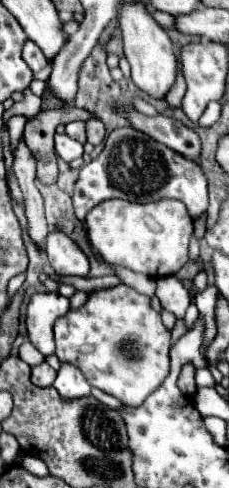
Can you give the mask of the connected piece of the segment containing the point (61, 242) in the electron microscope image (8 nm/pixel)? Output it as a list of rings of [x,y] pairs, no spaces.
[[[55,231],[47,235],[47,257],[51,261],[51,267],[57,275],[77,275],[87,277],[89,273],[89,261],[85,253],[79,249],[75,241],[71,241],[65,233]]]

